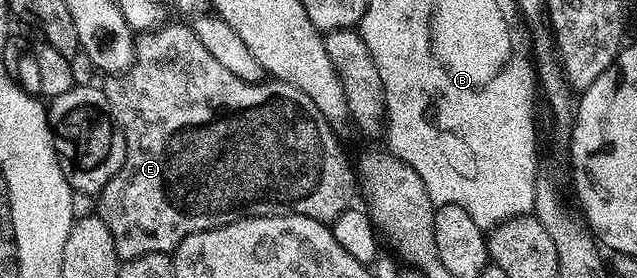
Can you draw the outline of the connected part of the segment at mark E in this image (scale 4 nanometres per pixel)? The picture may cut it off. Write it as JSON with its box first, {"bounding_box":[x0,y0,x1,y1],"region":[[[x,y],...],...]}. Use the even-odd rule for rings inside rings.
{"bounding_box":[97,23,357,262],"region":[[[163,23],[158,28],[140,32],[135,37],[134,60],[125,71],[108,76],[107,82],[102,82],[101,85],[103,93],[111,104],[111,114],[115,116],[115,124],[127,141],[123,165],[117,171],[117,175],[113,175],[113,179],[109,179],[109,183],[105,183],[105,187],[97,195],[99,201],[97,215],[103,220],[105,227],[109,227],[109,235],[113,235],[113,243],[117,247],[120,262],[132,261],[150,253],[174,254],[175,248],[189,235],[241,221],[244,217],[276,217],[286,213],[296,213],[305,215],[309,219],[330,223],[336,221],[346,209],[352,208],[354,201],[351,200],[357,197],[356,170],[352,162],[351,165],[347,162],[347,157],[343,154],[334,131],[331,130],[334,129],[332,122],[328,121],[325,115],[321,115],[321,111],[317,111],[317,103],[313,103],[309,95],[305,95],[296,85],[286,85],[284,81],[267,79],[262,83],[256,83],[237,79],[233,71],[229,71],[218,59],[213,59],[213,55],[209,55],[205,43],[201,43],[201,39],[190,24],[167,24]]]}

